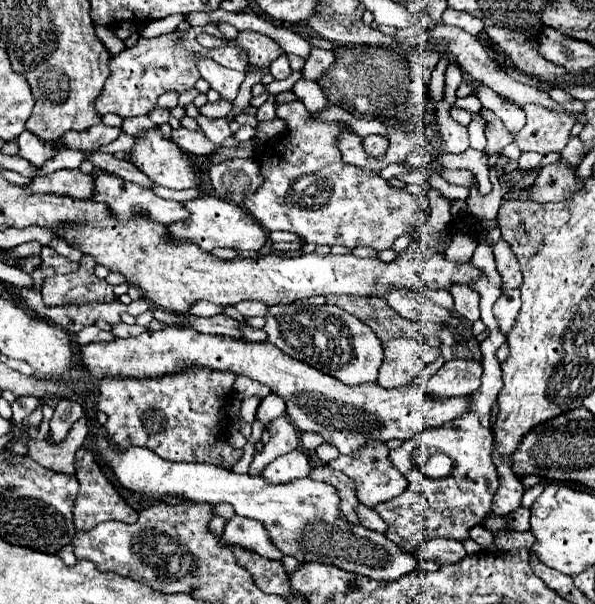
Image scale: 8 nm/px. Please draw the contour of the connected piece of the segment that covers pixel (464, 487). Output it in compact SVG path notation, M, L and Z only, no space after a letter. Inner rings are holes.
M485 237L477 239L477 249L471 257L471 263L475 269L483 271L483 277L475 279L471 287L479 293L481 297L481 321L489 329L489 337L481 341L481 355L483 355L483 383L477 389L477 393L471 395L471 411L465 413L459 419L453 419L441 427L425 429L413 439L407 439L399 449L393 449L389 453L389 461L395 465L399 473L405 477L411 477L411 483L407 489L373 507L381 519L387 523L385 537L393 541L399 549L407 553L415 553L425 541L435 539L435 537L449 537L457 541L469 539L469 529L475 523L481 523L481 519L489 513L491 499L499 487L499 475L497 469L491 461L491 447L493 447L493 435L489 429L489 415L491 407L495 405L495 399L503 387L501 381L501 367L497 361L497 349L505 343L505 335L499 331L497 319L493 315L493 303L501 297L503 287L501 287L501 275L497 273L495 259L493 259L493 249L485 241ZM433 453L447 453L453 459L453 469L447 477L433 479L425 473L425 459ZM477 507L477 515L475 509Z

